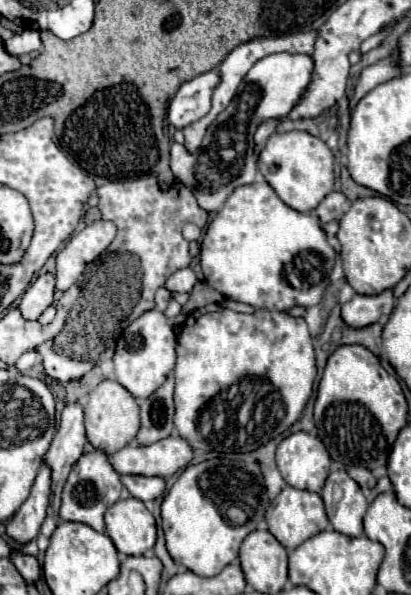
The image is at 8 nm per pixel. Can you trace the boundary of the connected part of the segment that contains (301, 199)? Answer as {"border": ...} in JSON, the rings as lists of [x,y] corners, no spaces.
{"border":[[[300,130],[272,134],[260,152],[258,170],[266,182],[276,190],[276,194],[298,212],[312,212],[318,208],[322,198],[326,198],[334,188],[334,154],[316,136]]]}

